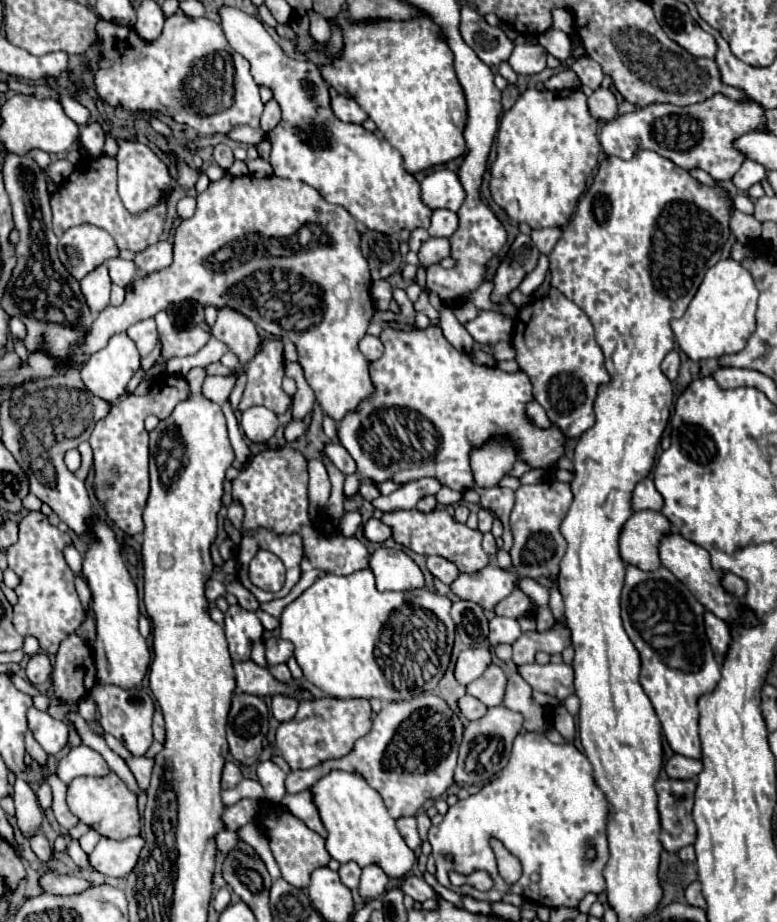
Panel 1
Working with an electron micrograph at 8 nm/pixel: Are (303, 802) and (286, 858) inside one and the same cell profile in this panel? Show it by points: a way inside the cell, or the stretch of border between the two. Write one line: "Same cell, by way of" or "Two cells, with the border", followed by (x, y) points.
Two cells, with the border (279, 806), (295, 818), (298, 818), (298, 821), (303, 822), (314, 833), (326, 839)

